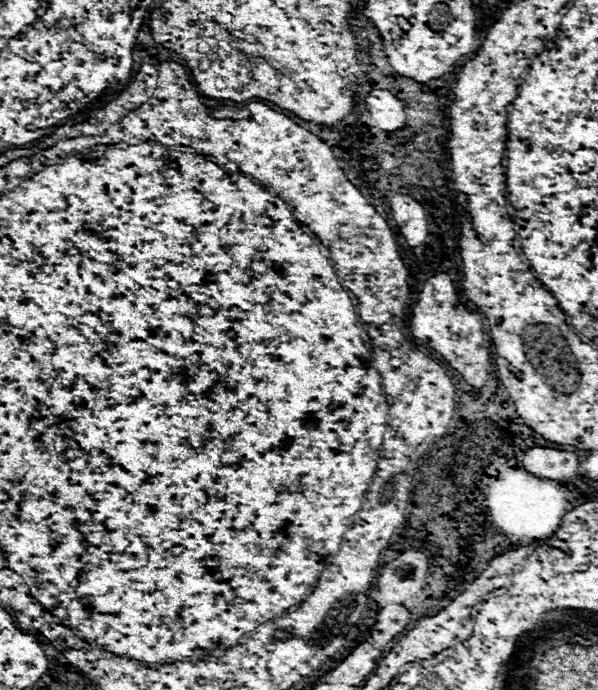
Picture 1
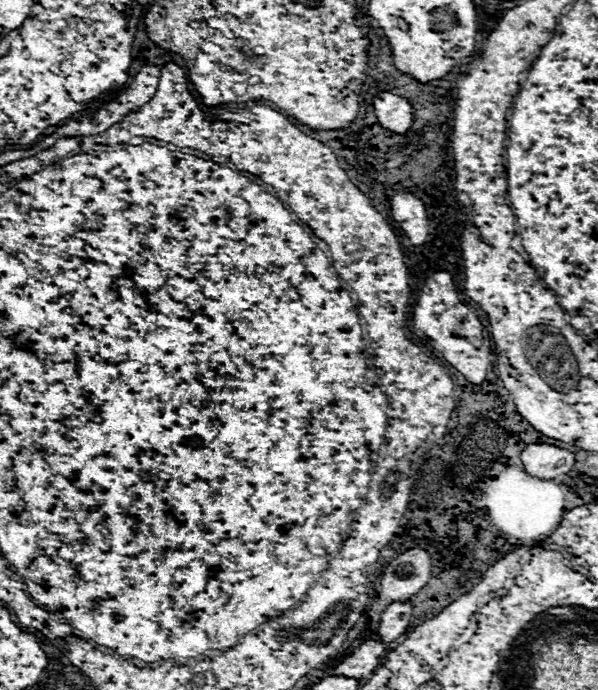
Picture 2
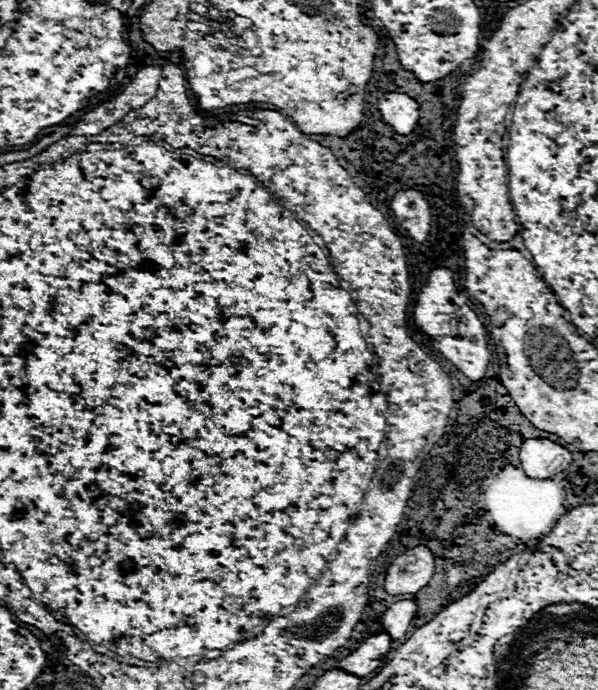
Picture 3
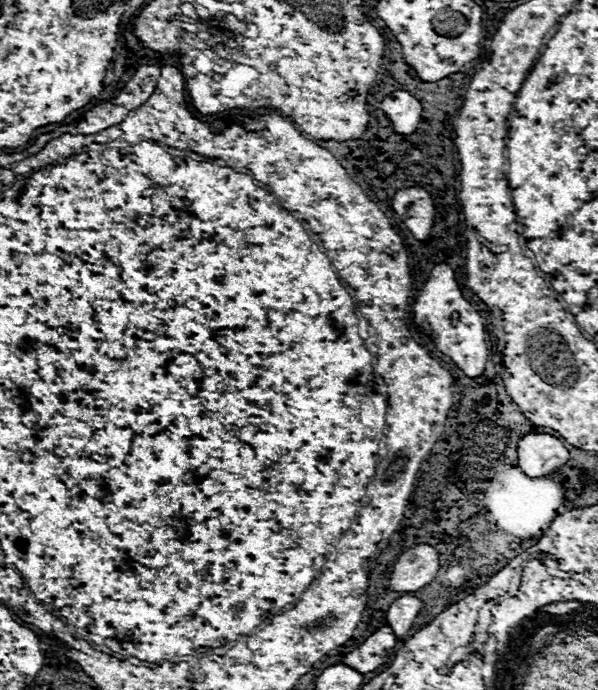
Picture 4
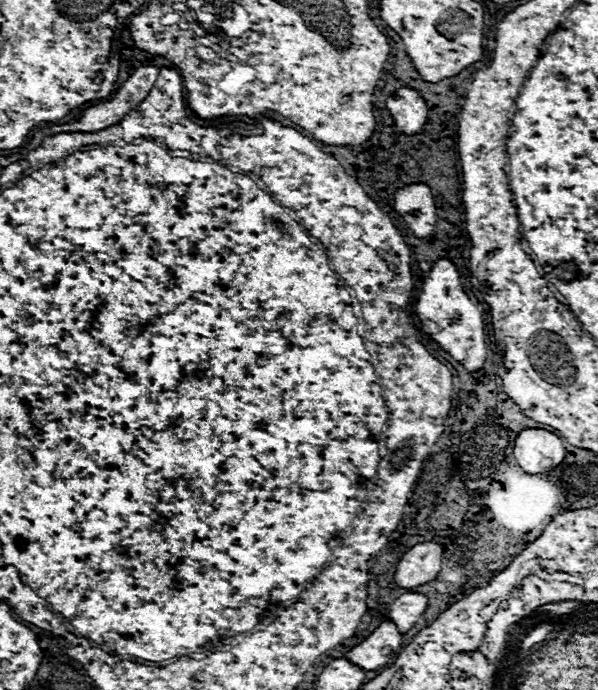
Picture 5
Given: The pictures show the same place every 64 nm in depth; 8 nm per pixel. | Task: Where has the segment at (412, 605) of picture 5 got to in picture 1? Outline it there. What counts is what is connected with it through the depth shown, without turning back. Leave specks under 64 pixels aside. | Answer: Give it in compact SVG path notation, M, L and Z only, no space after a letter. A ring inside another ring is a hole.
M390 604L386 608L382 608L378 622L370 634L370 642L376 648L386 648L398 634L406 632L410 622L410 612L408 608L400 606L400 604Z

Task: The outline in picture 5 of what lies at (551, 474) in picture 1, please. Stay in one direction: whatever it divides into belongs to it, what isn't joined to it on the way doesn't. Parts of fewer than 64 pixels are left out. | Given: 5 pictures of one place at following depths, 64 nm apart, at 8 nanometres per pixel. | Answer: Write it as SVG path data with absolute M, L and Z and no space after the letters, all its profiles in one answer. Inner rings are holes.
M526 428L514 442L514 458L528 474L540 474L546 468L558 466L566 458L562 440L540 428Z

